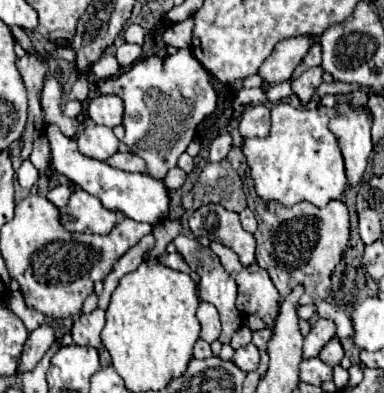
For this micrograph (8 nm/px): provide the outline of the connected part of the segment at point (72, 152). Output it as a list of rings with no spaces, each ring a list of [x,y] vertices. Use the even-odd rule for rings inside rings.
[[[47,128],[47,138],[51,140],[51,166],[67,176],[73,184],[81,186],[85,192],[97,196],[105,208],[109,210],[121,210],[125,216],[137,220],[137,222],[149,222],[157,224],[159,220],[165,218],[167,206],[169,206],[169,196],[167,188],[163,182],[151,178],[149,174],[131,174],[123,172],[117,168],[111,168],[109,164],[83,156],[77,148],[77,142],[73,138],[65,138],[57,132],[57,128]]]

